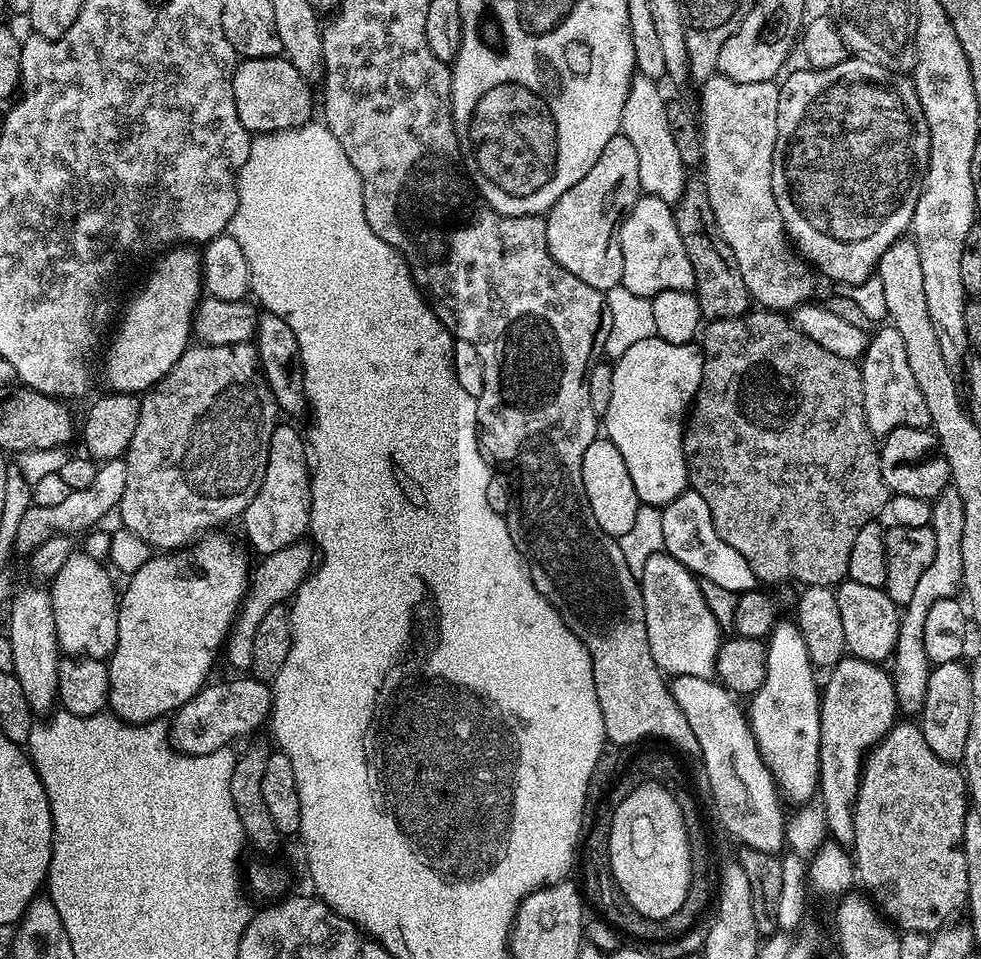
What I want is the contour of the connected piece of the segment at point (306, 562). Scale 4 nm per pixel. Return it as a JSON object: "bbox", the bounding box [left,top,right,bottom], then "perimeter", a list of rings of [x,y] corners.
{"bbox":[224,541,316,671],"perimeter":[[[296,541],[282,550],[275,551],[274,554],[263,557],[259,562],[258,568],[253,569],[248,592],[240,605],[224,648],[224,654],[227,654],[229,662],[244,671],[251,669],[252,666],[254,635],[259,623],[276,604],[285,603],[294,596],[302,582],[312,574],[316,565],[316,550],[309,541]]]}

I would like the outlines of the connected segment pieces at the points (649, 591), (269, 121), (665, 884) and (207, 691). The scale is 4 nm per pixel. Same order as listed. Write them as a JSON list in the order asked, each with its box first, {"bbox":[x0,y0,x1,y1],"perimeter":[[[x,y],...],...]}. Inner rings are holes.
[{"bbox":[638,550,722,678],"perimeter":[[[663,550],[645,555],[643,560],[644,569],[639,569],[638,579],[646,610],[646,634],[650,638],[650,654],[654,654],[654,662],[658,662],[661,672],[672,678],[711,677],[716,671],[722,629],[714,614],[710,614],[710,606],[706,606],[700,580],[689,568],[682,566],[682,562]]]},{"bbox":[234,55,313,134],"perimeter":[[[283,55],[241,59],[234,74],[234,102],[238,106],[238,118],[250,134],[300,128],[313,119],[312,92],[308,88],[311,88],[309,81],[298,74]]]},{"bbox":[613,783,693,921],"perimeter":[[[646,783],[630,794],[628,804],[620,808],[620,816],[614,821],[613,865],[620,876],[622,894],[634,906],[638,914],[655,920],[671,921],[688,903],[688,887],[693,887],[691,878],[691,854],[688,844],[688,824],[684,820],[685,809],[680,808],[672,793],[660,784]]]},{"bbox":[169,679,272,756],"perimeter":[[[247,679],[207,683],[190,702],[176,709],[169,723],[174,749],[190,756],[210,754],[227,747],[235,737],[251,737],[263,724],[265,727],[272,715],[272,689],[263,680]]]}]

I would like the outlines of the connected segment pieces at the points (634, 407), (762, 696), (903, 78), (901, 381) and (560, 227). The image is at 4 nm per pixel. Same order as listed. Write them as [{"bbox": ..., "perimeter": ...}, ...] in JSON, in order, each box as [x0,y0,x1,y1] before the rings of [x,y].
[{"bbox":[602,335,704,505],"perimeter":[[[653,335],[644,341],[635,342],[613,367],[613,390],[610,391],[609,408],[602,416],[602,428],[607,439],[618,446],[618,454],[626,462],[626,470],[630,470],[630,479],[634,482],[634,490],[638,490],[641,505],[669,504],[678,498],[689,487],[688,457],[684,454],[684,430],[690,405],[696,398],[696,392],[702,382],[702,366],[704,353],[695,343],[671,344]]]},{"bbox":[746,619,821,806],"perimeter":[[[781,619],[772,627],[766,640],[768,657],[766,658],[766,678],[762,686],[753,692],[747,705],[746,715],[752,728],[752,737],[756,740],[758,750],[772,771],[781,797],[793,806],[807,805],[817,795],[820,782],[820,698],[821,685],[816,684],[817,669],[808,656],[806,642],[802,642],[802,634],[791,619]]]},{"bbox":[772,55,930,284],"perimeter":[[[858,55],[845,58],[842,62],[838,62],[838,66],[801,68],[801,72],[792,72],[788,77],[785,75],[784,84],[782,80],[779,85],[778,138],[772,159],[774,202],[778,202],[778,210],[784,219],[784,229],[788,232],[788,239],[792,241],[796,251],[808,261],[809,265],[814,266],[821,277],[822,275],[829,276],[836,284],[861,284],[877,271],[882,254],[886,254],[888,247],[901,239],[912,227],[914,206],[918,206],[920,190],[924,186],[924,172],[928,168],[930,158],[930,130],[922,114],[922,102],[918,102],[918,90],[907,75],[897,74],[874,60],[866,60]]]},{"bbox":[860,324,929,438],"perimeter":[[[891,324],[883,325],[869,337],[860,360],[863,374],[863,412],[873,437],[883,438],[901,427],[925,428],[929,425],[929,411],[923,401],[918,382],[911,373],[902,334]]]},{"bbox":[546,134,640,293],"perimeter":[[[618,134],[606,142],[606,150],[598,154],[598,162],[590,166],[586,178],[582,182],[574,182],[558,202],[546,213],[546,242],[552,257],[561,264],[574,278],[582,278],[586,286],[594,286],[599,292],[605,293],[608,289],[620,284],[622,278],[622,242],[620,231],[622,222],[626,222],[628,215],[640,200],[640,179],[638,178],[638,150],[634,150],[630,138]]]}]

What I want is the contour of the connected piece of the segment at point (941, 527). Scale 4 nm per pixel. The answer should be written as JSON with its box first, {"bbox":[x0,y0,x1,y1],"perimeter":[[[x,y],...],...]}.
{"bbox":[896,486,965,713],"perimeter":[[[951,486],[944,489],[942,495],[936,497],[932,504],[932,523],[934,530],[934,559],[926,566],[926,574],[918,582],[908,604],[903,605],[900,613],[900,633],[896,639],[896,706],[901,713],[919,713],[924,706],[926,686],[930,665],[926,646],[922,642],[922,630],[926,626],[926,614],[930,614],[930,606],[942,598],[953,598],[963,589],[965,578],[962,574],[962,529],[965,520],[962,515],[962,498],[958,498],[958,490]]]}

